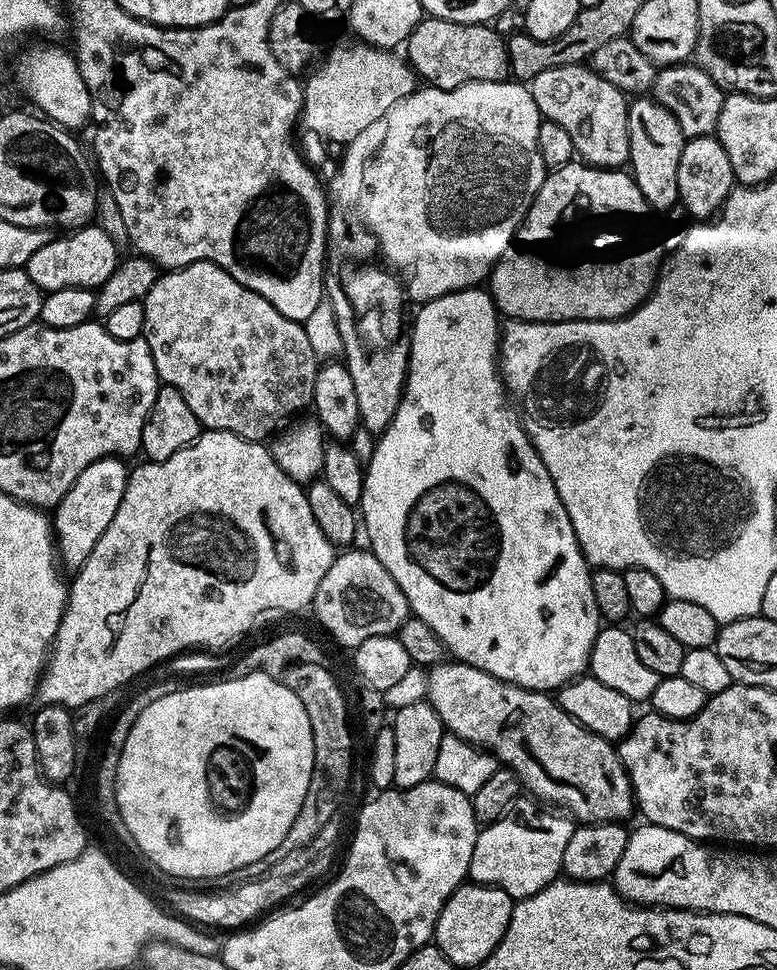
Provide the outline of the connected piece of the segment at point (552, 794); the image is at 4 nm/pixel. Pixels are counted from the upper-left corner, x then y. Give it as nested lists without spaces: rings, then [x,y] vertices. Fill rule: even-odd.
[[[455,658],[443,664],[431,665],[427,669],[427,674],[426,700],[438,714],[445,729],[451,735],[477,745],[485,752],[492,753],[501,765],[507,766],[510,770],[514,770],[514,774],[518,774],[521,785],[527,791],[529,788],[533,792],[529,792],[533,797],[541,801],[549,800],[549,802],[544,802],[559,806],[561,809],[569,808],[569,810],[564,810],[571,813],[577,821],[589,824],[624,822],[627,821],[627,816],[634,812],[632,783],[622,766],[619,751],[614,747],[613,741],[586,730],[586,726],[570,718],[570,714],[566,714],[566,710],[562,710],[549,693],[535,692],[505,680],[499,680],[486,674],[486,670],[478,670],[469,664],[461,664]]]

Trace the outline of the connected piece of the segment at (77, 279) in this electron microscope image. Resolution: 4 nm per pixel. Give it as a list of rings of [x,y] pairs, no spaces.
[[[85,226],[60,234],[57,238],[49,238],[42,250],[30,254],[26,271],[30,282],[38,286],[41,293],[47,294],[54,290],[66,290],[66,286],[82,286],[83,288],[98,289],[114,274],[118,263],[116,244],[112,236],[104,228]]]

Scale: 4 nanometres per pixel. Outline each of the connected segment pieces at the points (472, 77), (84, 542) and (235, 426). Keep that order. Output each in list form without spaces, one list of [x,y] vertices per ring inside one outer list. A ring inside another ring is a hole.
[[[423,17],[406,41],[407,59],[423,81],[438,89],[454,89],[470,81],[505,80],[511,75],[507,41],[491,28]]]
[[[105,456],[103,460],[86,466],[86,470],[82,470],[82,474],[78,474],[78,478],[70,486],[68,493],[61,498],[59,504],[55,505],[54,539],[58,556],[65,565],[68,563],[72,570],[79,570],[86,562],[86,558],[90,558],[90,550],[94,550],[98,538],[102,538],[102,530],[106,530],[106,526],[110,526],[114,514],[118,514],[118,502],[122,502],[122,494],[126,494],[126,482],[130,471],[129,465],[124,464],[127,463],[123,459]]]
[[[199,260],[157,275],[142,303],[142,339],[150,346],[156,375],[186,398],[186,406],[194,410],[194,418],[205,429],[233,432],[247,440],[264,442],[275,437],[290,418],[300,414],[295,412],[311,405],[318,357],[314,346],[310,346],[310,338],[306,338],[303,323],[278,314],[266,298],[242,286],[242,282],[214,262]]]

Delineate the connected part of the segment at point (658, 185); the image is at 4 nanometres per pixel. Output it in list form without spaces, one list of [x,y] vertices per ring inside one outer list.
[[[636,98],[628,105],[630,154],[628,164],[632,181],[642,190],[649,209],[663,214],[670,211],[680,199],[678,194],[678,158],[682,158],[685,134],[682,126],[655,98]]]

